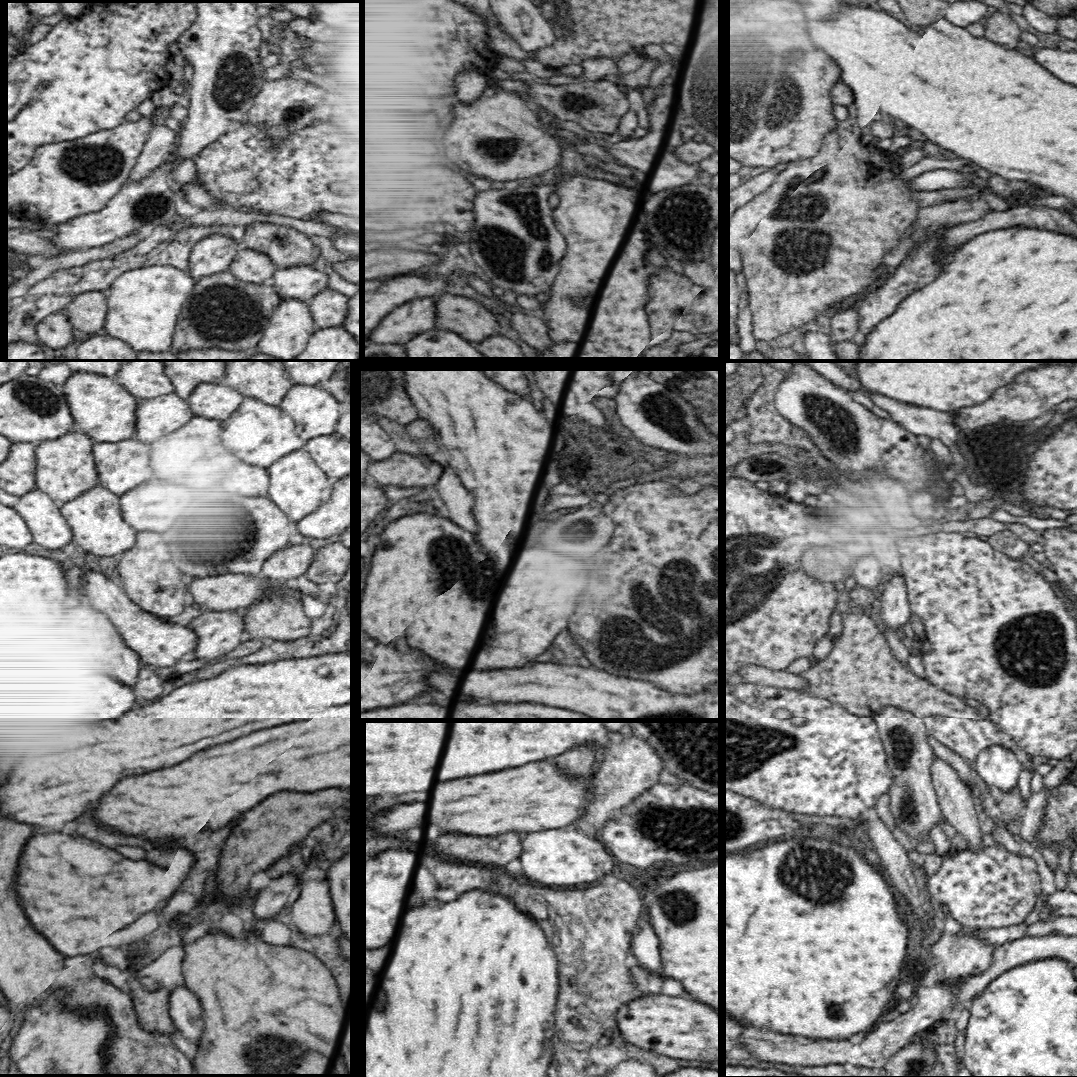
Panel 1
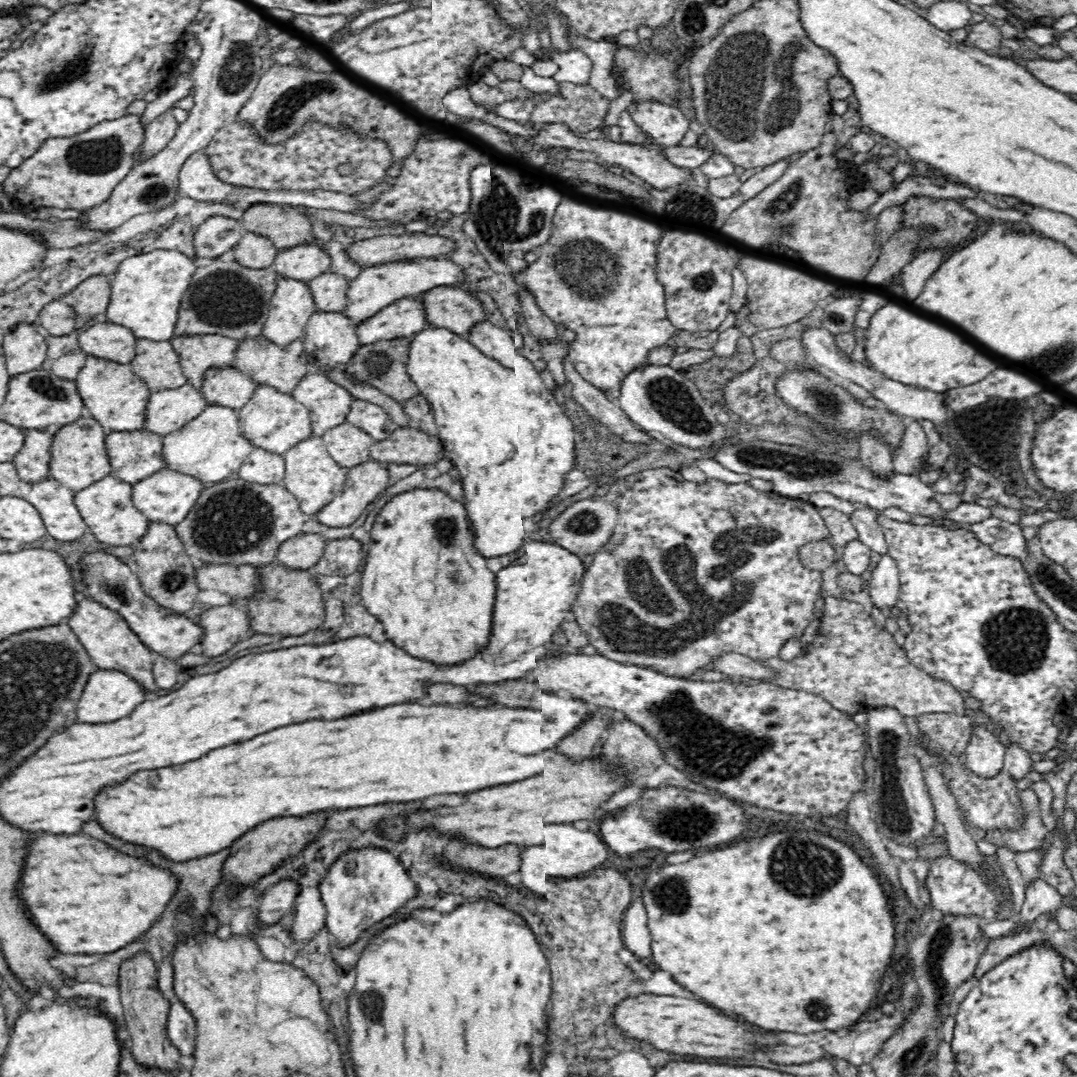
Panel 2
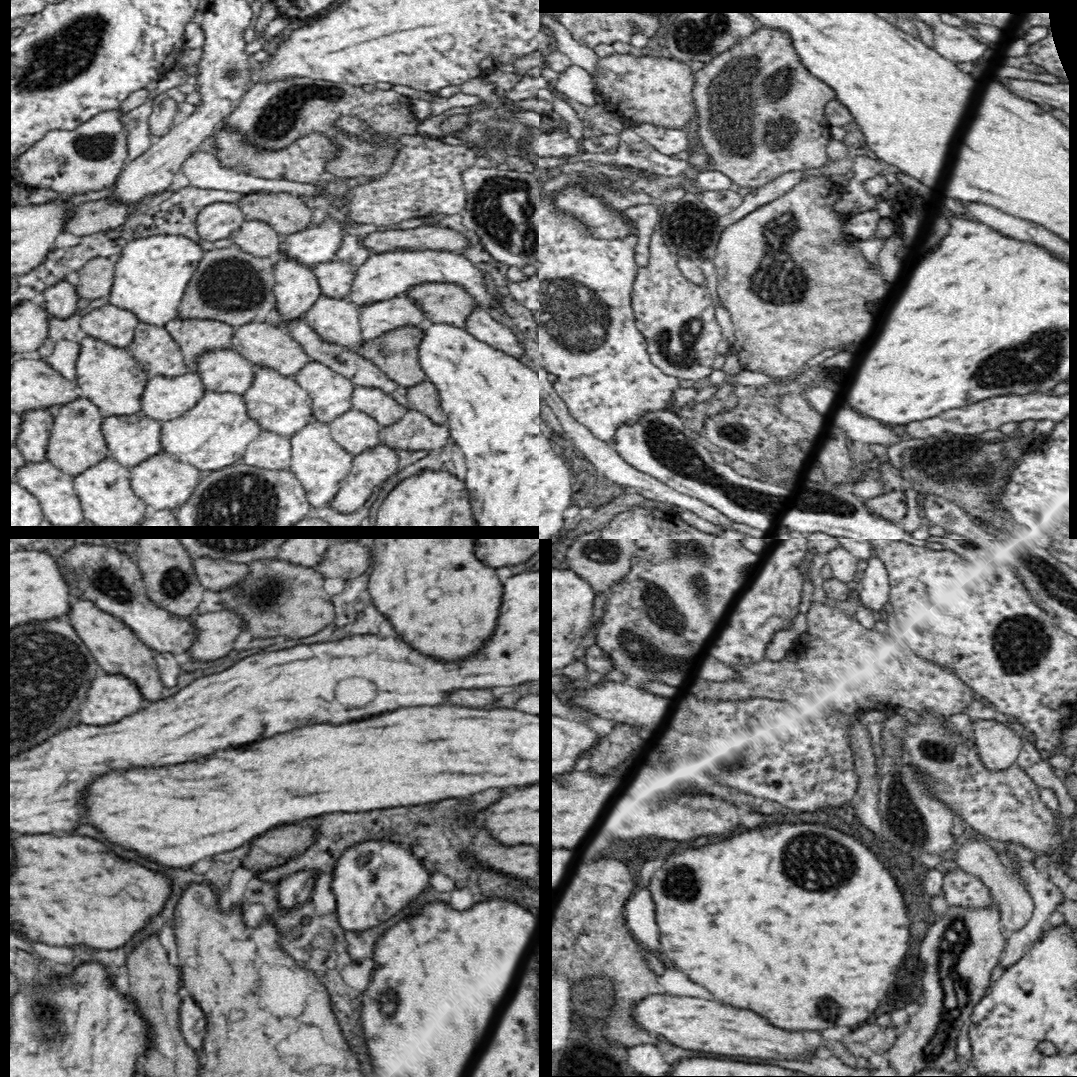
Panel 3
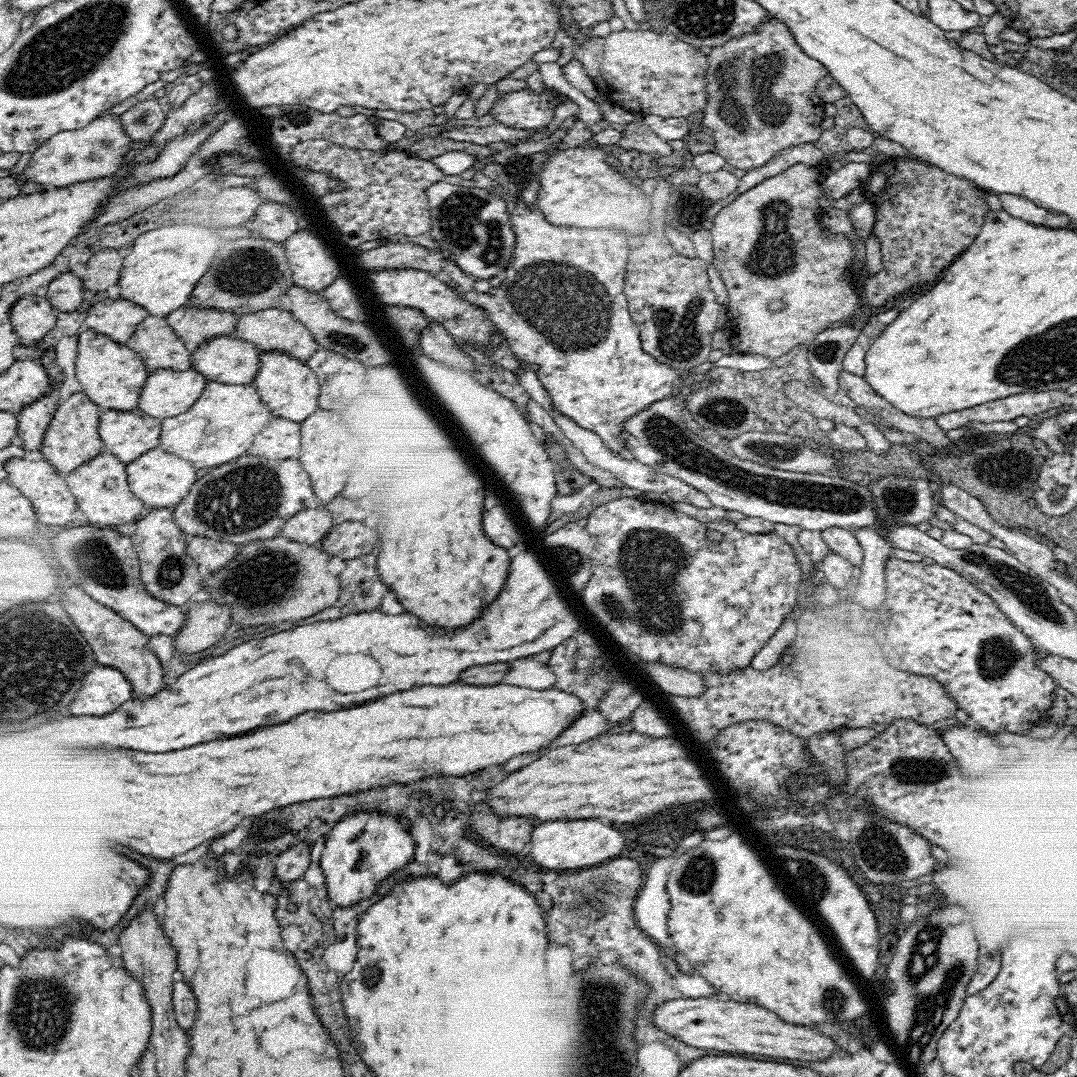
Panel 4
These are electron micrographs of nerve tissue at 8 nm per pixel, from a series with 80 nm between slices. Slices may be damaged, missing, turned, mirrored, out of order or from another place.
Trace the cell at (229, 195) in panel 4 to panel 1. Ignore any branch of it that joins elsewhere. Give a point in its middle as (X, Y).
(214, 253)

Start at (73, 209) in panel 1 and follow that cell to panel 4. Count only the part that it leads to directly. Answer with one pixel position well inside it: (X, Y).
(70, 158)

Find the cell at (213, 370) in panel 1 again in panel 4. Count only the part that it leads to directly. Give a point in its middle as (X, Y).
(195, 326)

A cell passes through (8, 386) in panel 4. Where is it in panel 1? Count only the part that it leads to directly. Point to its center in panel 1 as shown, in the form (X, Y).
(26, 410)

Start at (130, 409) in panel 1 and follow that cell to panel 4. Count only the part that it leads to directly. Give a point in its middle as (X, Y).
(109, 373)

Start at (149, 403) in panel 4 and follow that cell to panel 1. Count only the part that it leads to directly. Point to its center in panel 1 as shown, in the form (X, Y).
(156, 418)

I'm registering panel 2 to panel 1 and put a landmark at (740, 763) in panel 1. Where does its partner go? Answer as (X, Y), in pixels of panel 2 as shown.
(731, 764)

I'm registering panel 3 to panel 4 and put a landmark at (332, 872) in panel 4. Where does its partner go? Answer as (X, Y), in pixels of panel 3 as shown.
(343, 885)

